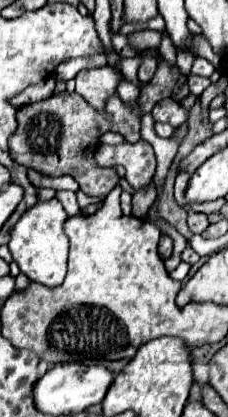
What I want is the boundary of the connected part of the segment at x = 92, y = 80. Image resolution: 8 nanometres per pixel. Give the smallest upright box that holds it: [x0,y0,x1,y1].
[75,66,123,110]

